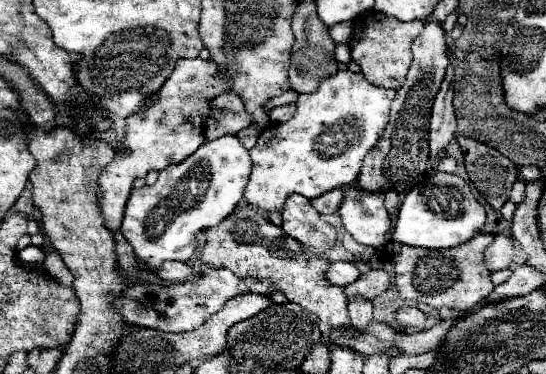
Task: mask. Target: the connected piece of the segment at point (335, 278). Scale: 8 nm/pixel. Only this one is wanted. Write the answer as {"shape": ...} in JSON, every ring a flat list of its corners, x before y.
{"shape":[[337,261,337,263,331,263,331,265,329,265,329,269,327,269,327,273,325,273,325,283,345,287,345,285,353,283,359,275,361,275,361,273,359,273,359,269,357,269,353,263]]}

